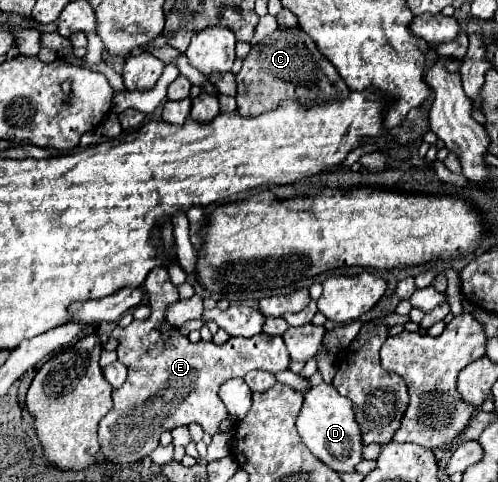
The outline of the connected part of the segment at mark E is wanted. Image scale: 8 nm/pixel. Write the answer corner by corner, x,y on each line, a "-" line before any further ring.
155,267
143,285
143,291
149,299
149,309
151,315
149,319
143,321
133,321
129,327
115,327
111,337
117,339
117,357
119,361
127,367
127,381
123,387
113,389
113,407
109,413
101,419
99,423
99,445
101,453
105,455
107,461
115,465
131,465
147,457
157,445
159,437
163,431
171,431
179,425
189,425
189,423
199,423
205,433
209,435
219,435
221,433
221,421
229,417
223,401
219,401
219,387
231,379
231,377
245,377
253,369
269,371
269,373
279,373
289,369
289,355
283,343
283,337
273,337
273,335
253,335
253,337
231,337
223,345
215,345
213,341
197,341
191,343
187,337
179,333
177,327
169,325
165,319
167,307
179,301
177,287
169,281
167,267

